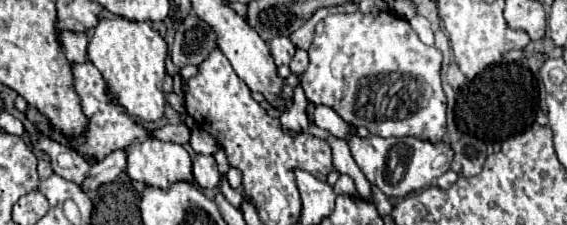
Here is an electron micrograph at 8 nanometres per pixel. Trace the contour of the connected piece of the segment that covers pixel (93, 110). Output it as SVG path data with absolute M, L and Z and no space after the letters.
M91 61L75 63L71 65L71 71L73 71L73 89L79 95L81 109L87 117L85 131L77 137L71 137L71 145L77 153L95 161L103 161L109 153L123 149L127 153L127 169L125 169L127 175L133 181L141 181L145 185L161 189L167 189L175 181L193 181L189 153L177 143L165 143L155 139L149 129L145 129L133 117L129 117L127 111L115 103L113 95L107 93L107 81L97 71L97 67L93 67Z

